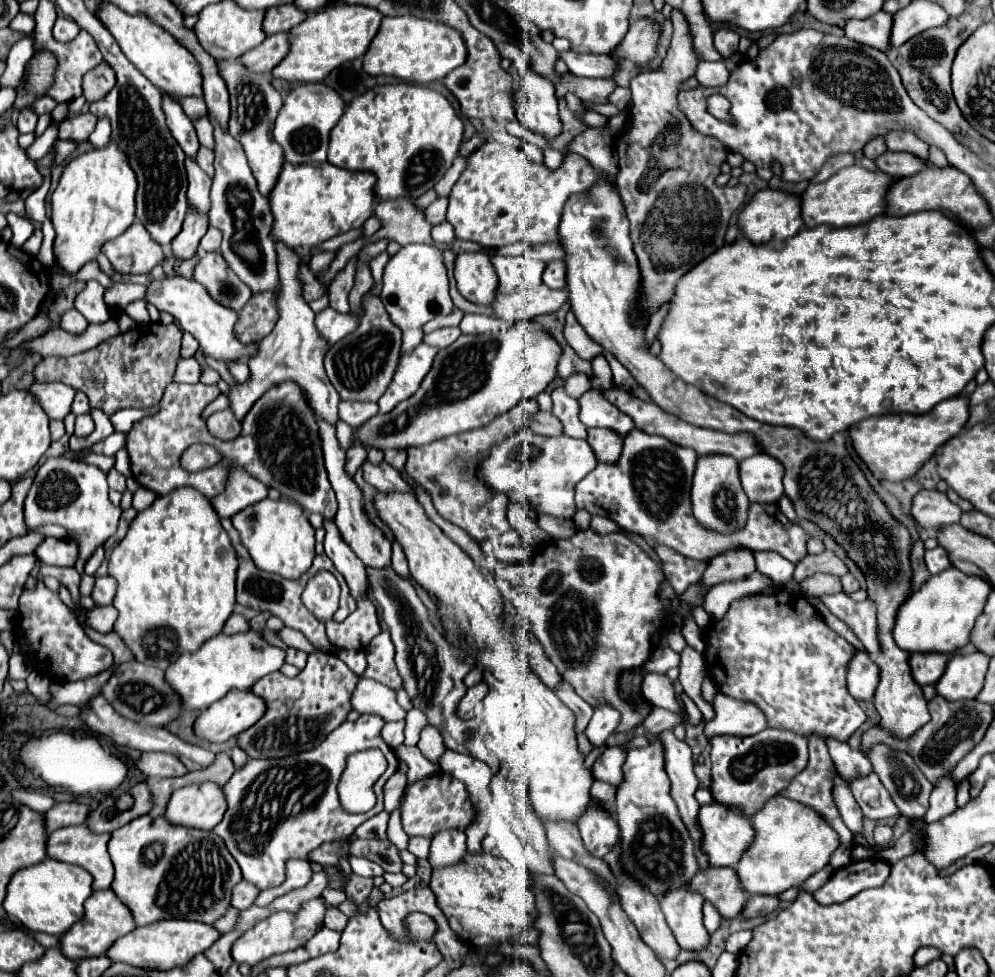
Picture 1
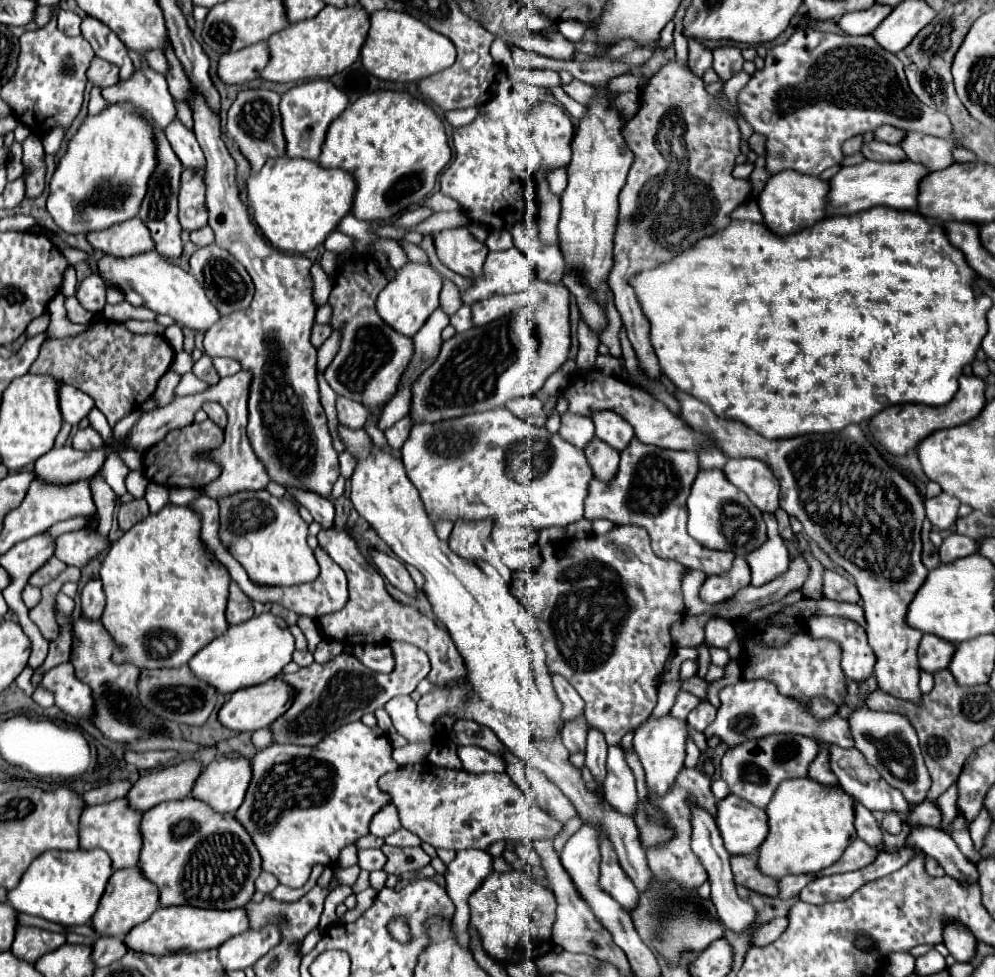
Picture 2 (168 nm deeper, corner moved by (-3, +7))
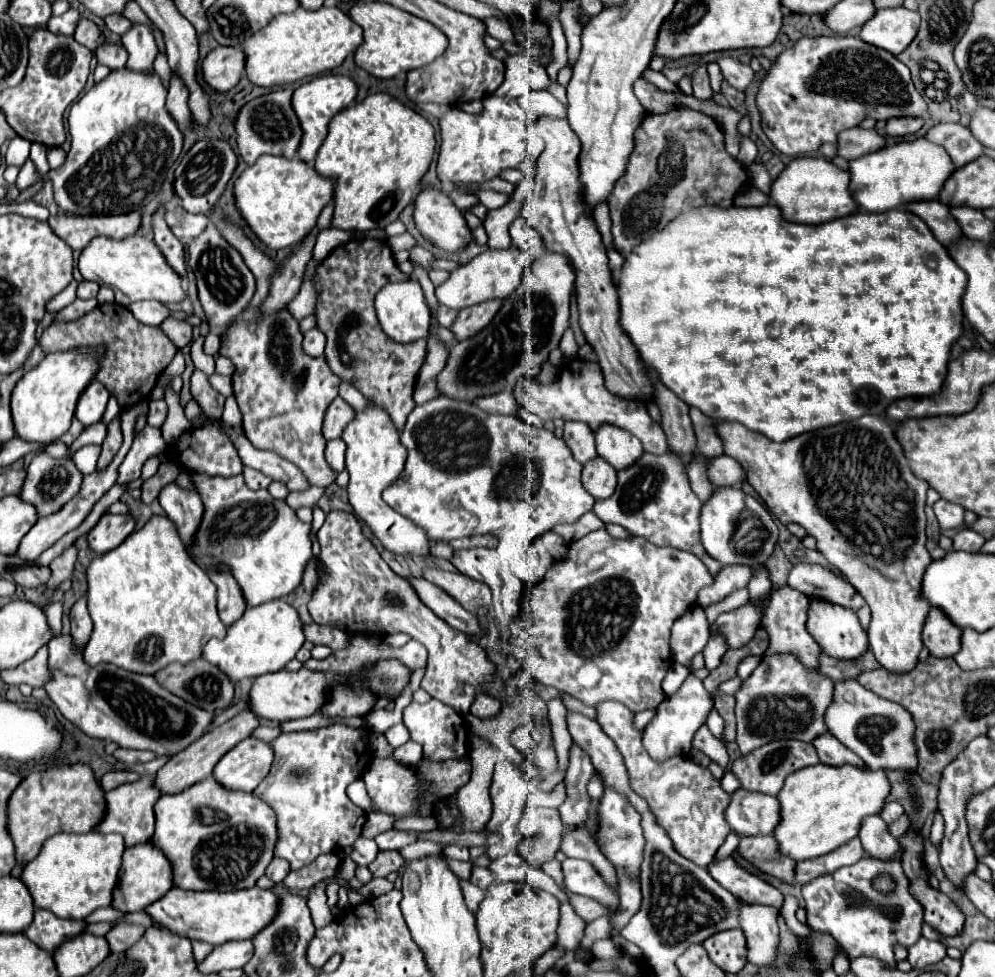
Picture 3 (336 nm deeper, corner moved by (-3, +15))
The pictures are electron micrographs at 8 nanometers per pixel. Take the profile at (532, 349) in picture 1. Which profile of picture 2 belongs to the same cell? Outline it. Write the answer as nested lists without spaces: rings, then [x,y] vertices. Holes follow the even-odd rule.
[[[547,283],[547,291],[541,291],[535,323],[521,311],[521,321],[515,315],[507,315],[445,341],[437,361],[413,387],[415,395],[409,415],[415,423],[433,423],[495,409],[511,399],[535,395],[547,377],[567,361],[569,343],[569,289],[561,283]]]

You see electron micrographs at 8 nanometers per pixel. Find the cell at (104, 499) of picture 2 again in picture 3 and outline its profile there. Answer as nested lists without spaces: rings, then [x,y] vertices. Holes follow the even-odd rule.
[[[111,396],[108,401],[105,413],[103,413],[103,417],[101,417],[101,423],[105,423],[105,425],[107,425],[109,421],[112,421],[115,417],[117,417],[117,415],[119,415],[121,410],[122,409],[119,407],[115,397]]]

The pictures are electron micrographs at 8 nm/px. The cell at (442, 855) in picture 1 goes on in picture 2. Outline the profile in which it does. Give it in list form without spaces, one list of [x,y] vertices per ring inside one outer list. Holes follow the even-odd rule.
[[[465,849],[457,851],[457,857],[447,865],[445,881],[447,881],[447,895],[455,905],[455,931],[459,933],[459,943],[467,945],[469,949],[469,935],[467,935],[467,923],[469,923],[469,909],[467,909],[467,897],[479,889],[479,885],[485,881],[487,875],[493,871],[493,859],[479,849]]]

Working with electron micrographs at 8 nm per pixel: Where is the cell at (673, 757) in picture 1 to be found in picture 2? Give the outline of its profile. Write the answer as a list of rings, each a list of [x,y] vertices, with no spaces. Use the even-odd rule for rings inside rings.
[[[693,809],[693,819],[691,819],[691,825],[693,825],[693,851],[695,855],[701,859],[703,867],[707,869],[709,873],[709,881],[711,881],[711,901],[723,921],[723,925],[727,929],[731,929],[733,933],[745,933],[749,931],[751,927],[755,927],[755,919],[757,919],[757,911],[751,903],[745,903],[743,899],[739,899],[737,891],[735,891],[735,883],[733,883],[733,873],[731,873],[731,867],[729,867],[729,857],[731,853],[723,847],[723,839],[719,835],[719,829],[715,825],[715,819],[711,815],[707,815],[703,809]]]

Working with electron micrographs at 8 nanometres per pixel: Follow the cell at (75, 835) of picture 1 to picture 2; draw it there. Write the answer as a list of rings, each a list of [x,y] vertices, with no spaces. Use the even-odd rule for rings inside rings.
[[[125,797],[103,803],[103,805],[93,805],[87,807],[81,815],[81,831],[79,831],[79,847],[83,849],[103,849],[109,853],[113,861],[113,869],[123,869],[123,867],[135,867],[139,861],[139,849],[141,849],[141,817],[143,811],[131,809],[129,801]]]

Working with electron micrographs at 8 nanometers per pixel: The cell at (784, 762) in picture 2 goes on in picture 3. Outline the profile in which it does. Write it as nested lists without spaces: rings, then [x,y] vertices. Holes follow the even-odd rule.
[[[781,739],[781,741],[771,741],[767,745],[761,745],[755,751],[735,759],[731,763],[731,773],[741,781],[741,787],[747,791],[777,795],[779,789],[783,787],[783,779],[789,773],[809,767],[809,765],[817,765],[817,763],[819,763],[819,755],[813,743],[805,743],[797,739]]]

